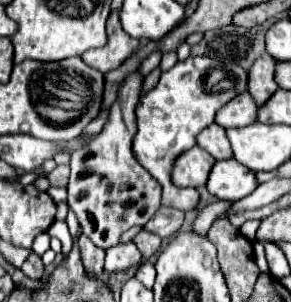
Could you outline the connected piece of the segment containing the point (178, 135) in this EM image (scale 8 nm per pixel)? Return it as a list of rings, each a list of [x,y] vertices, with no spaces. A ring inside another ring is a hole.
[[[190,56],[184,62],[178,62],[174,68],[162,72],[158,84],[140,98],[136,106],[138,132],[132,140],[132,150],[136,160],[162,186],[162,206],[180,208],[184,212],[198,206],[198,192],[194,188],[174,186],[170,180],[170,170],[178,154],[196,144],[198,132],[214,122],[216,112],[244,90],[246,72],[240,66],[234,66],[234,62],[222,64],[212,58]]]

